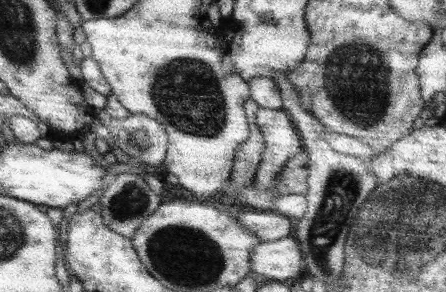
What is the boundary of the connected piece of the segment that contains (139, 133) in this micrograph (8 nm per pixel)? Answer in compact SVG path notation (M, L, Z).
M98 109L96 121L107 128L116 146L137 164L156 166L165 159L169 138L156 120L131 113L127 118L116 120L104 109Z

